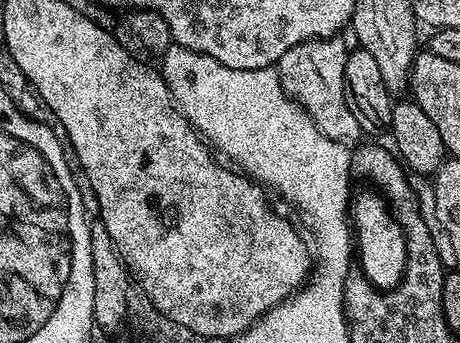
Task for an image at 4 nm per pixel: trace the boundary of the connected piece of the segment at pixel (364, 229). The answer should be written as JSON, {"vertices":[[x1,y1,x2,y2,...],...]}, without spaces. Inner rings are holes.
{"vertices":[[375,190,355,193,350,204,350,228,354,233,354,256,359,271,375,288,387,290,395,288,404,278,406,242,401,221,392,215,387,200]]}

